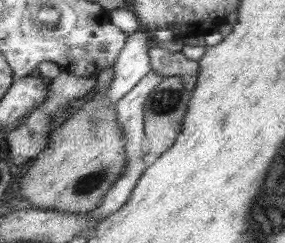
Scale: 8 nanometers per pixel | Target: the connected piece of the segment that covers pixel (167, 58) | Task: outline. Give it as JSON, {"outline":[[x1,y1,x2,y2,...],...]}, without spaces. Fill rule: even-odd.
{"outline":[[156,44,152,45,152,50,149,54,153,71,159,72,165,78,179,76,190,91,196,89,199,72,201,72,199,61,189,60,181,52,171,52,171,50,161,48]]}

